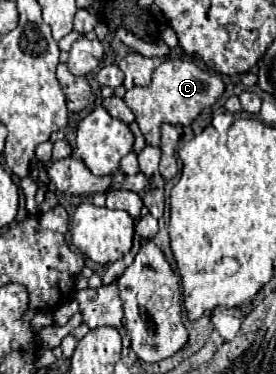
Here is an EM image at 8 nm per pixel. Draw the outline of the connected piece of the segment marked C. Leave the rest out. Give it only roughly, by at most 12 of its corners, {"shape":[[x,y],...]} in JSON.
{"shape":[[165,59],[127,107],[159,147],[159,127],[191,125],[223,95],[219,73]]}

